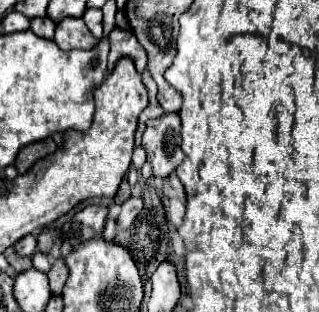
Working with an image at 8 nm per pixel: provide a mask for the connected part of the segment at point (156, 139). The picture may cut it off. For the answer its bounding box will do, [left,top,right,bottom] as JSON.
[143,112,183,178]

